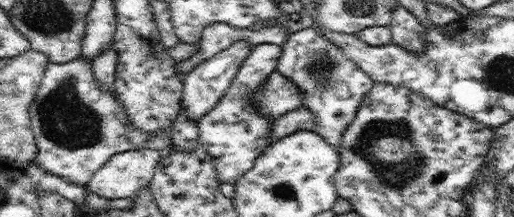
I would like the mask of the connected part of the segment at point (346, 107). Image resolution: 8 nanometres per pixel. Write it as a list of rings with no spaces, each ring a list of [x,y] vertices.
[[[313,27],[292,33],[281,47],[283,51],[277,71],[297,84],[304,95],[303,105],[315,114],[313,131],[339,152],[342,133],[355,119],[362,99],[370,92],[374,80],[360,70],[336,43]]]

